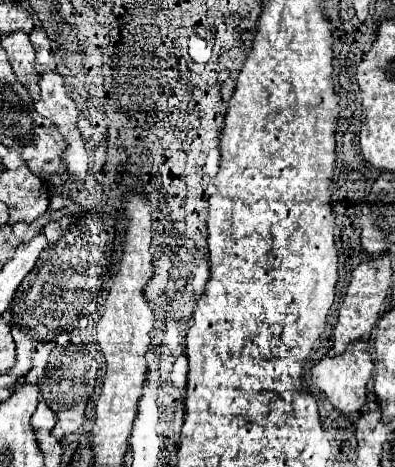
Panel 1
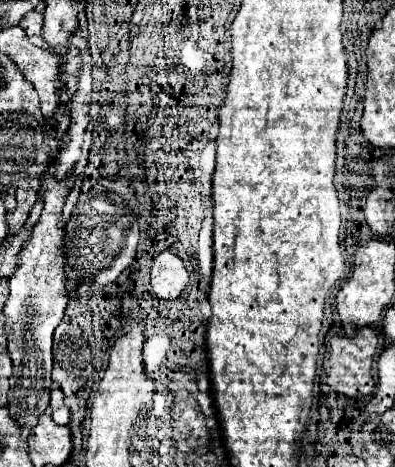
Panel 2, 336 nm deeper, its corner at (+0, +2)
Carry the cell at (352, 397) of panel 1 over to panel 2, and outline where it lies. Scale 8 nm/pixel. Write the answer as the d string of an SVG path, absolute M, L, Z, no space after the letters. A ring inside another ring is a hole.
M367 326L363 330L359 330L353 338L347 336L335 336L331 340L331 356L325 364L325 382L339 394L345 394L349 398L357 398L357 396L367 396L371 394L375 382L371 376L373 366L373 356L377 352L377 344L379 344L379 336L375 332L375 328Z

